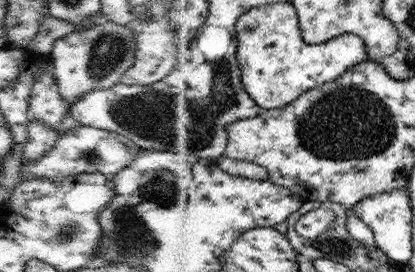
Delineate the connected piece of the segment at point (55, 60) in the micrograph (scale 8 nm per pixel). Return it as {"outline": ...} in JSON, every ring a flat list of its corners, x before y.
{"outline":[[103,22,91,30,74,30,53,43,52,68,61,98,67,102,68,114,71,106,89,90,109,88,122,81,124,72,131,68,137,49,137,36,125,24]]}

